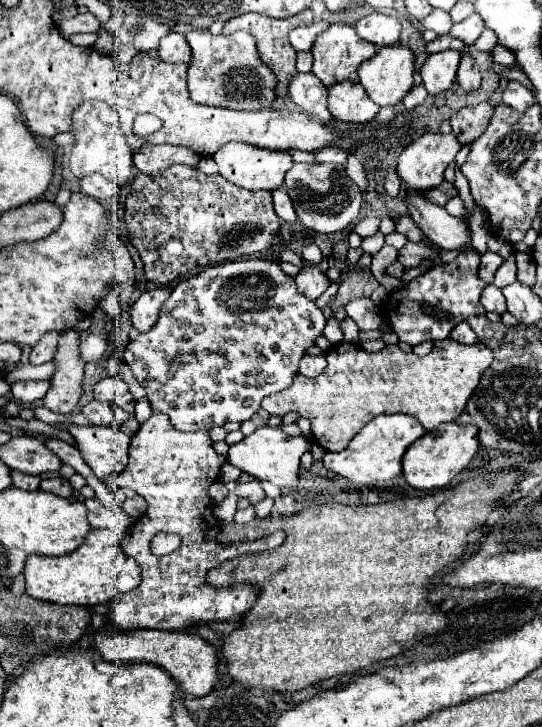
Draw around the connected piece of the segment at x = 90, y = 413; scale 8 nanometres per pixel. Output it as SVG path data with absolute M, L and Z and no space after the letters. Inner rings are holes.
M91 401L89 405L83 407L83 415L93 423L93 425L111 425L113 421L125 421L129 417L129 413L115 411L113 405L107 403L99 403L99 401Z

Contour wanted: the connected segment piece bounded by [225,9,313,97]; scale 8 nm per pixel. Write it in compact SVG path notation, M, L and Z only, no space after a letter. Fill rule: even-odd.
M311 9L307 11L301 11L297 17L291 17L291 19L271 19L271 17L265 17L265 15L255 15L255 13L247 13L247 15L239 15L231 21L227 21L225 25L225 33L235 33L235 31L247 31L251 33L255 39L257 39L257 49L259 49L259 57L263 59L263 63L267 63L273 73L277 75L279 83L277 83L277 97L287 97L287 87L289 87L289 81L291 77L297 73L295 69L295 49L289 45L289 31L299 27L299 25L309 25L313 23L313 13Z

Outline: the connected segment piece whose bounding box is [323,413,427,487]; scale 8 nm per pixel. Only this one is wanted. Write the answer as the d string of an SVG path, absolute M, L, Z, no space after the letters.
M393 413L393 415L379 415L375 419L371 419L353 439L351 443L339 451L339 453L331 453L327 451L323 457L323 465L349 479L351 483L357 485L375 485L379 481L389 481L401 475L401 459L405 449L415 443L423 433L427 433L423 429L423 425L411 417L411 415L403 415L403 413Z

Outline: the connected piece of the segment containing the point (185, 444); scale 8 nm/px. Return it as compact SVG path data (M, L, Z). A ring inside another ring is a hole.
M153 413L129 443L129 463L113 477L115 487L129 487L147 501L145 515L123 537L123 549L143 569L139 587L119 595L109 603L111 623L119 629L153 627L153 629L187 629L195 621L229 621L249 611L257 599L255 585L211 587L205 585L207 571L219 565L219 551L227 549L215 541L219 523L213 517L209 485L217 481L220 467L227 457L215 453L207 431L183 433L177 431L167 415ZM157 533L177 533L181 537L179 549L169 555L155 557L151 553L151 539Z

